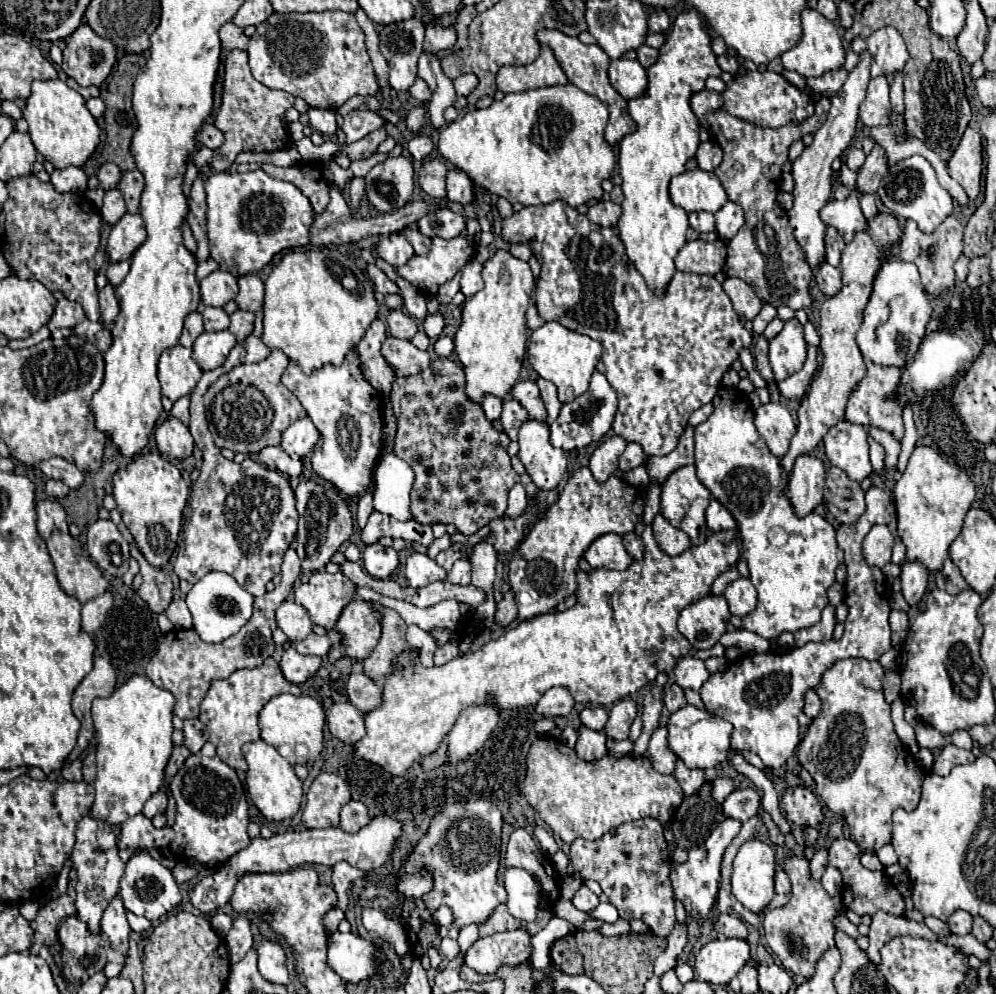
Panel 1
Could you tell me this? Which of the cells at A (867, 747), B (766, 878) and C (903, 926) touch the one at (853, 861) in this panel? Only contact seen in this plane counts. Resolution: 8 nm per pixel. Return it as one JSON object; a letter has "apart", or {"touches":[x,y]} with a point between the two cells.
{"A":{"touches":[857,844]},"B":"apart","C":{"touches":[888,913]}}

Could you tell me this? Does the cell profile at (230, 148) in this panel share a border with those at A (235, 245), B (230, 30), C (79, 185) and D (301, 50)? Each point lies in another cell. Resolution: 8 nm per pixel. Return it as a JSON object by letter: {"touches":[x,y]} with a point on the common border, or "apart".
{"A":{"touches":[220,171]},"B":{"touches":[237,48]},"C":"apart","D":{"touches":[262,83]}}

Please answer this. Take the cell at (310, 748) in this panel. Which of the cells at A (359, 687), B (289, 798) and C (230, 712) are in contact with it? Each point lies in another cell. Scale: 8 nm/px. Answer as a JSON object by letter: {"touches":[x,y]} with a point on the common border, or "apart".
{"A":"apart","B":{"touches":[277,751]},"C":{"touches":[267,701]}}

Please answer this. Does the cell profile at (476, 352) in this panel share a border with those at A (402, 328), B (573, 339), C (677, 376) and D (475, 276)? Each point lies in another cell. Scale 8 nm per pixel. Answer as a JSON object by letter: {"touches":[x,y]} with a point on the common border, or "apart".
{"A":"apart","B":{"touches":[526,346]},"C":{"touches":[534,290]},"D":{"touches":[483,284]}}

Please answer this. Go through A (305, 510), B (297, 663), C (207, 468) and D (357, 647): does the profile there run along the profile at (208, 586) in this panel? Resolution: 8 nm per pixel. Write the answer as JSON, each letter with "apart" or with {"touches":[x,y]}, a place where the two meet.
{"A":"apart","B":"apart","C":{"touches":[231,577]},"D":"apart"}

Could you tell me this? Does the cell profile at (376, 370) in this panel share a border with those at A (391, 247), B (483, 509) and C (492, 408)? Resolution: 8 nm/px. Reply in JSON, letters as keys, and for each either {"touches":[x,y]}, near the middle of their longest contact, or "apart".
{"A":"apart","B":{"touches":[391,387]},"C":"apart"}

